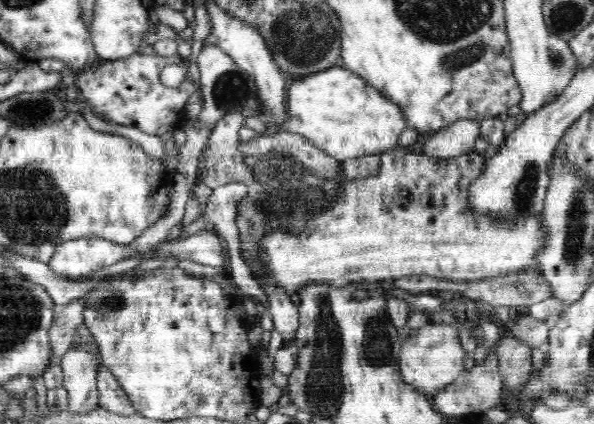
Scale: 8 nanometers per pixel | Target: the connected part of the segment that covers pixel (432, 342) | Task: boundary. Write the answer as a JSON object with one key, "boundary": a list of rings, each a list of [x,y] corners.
{"boundary":[[[428,323],[411,331],[402,346],[398,366],[402,378],[419,393],[433,397],[439,389],[451,385],[464,371],[465,350],[461,346],[458,329],[447,324]]]}

